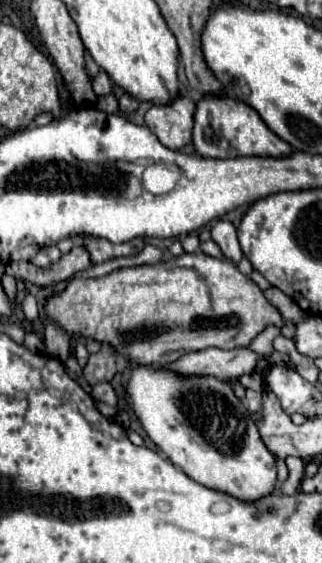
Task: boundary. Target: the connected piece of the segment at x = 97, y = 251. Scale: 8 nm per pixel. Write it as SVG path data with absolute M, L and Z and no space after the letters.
M90 235L82 237L82 245L86 247L86 251L90 253L92 263L104 263L112 257L120 257L120 255L132 255L132 243L108 243L106 239L96 239Z

